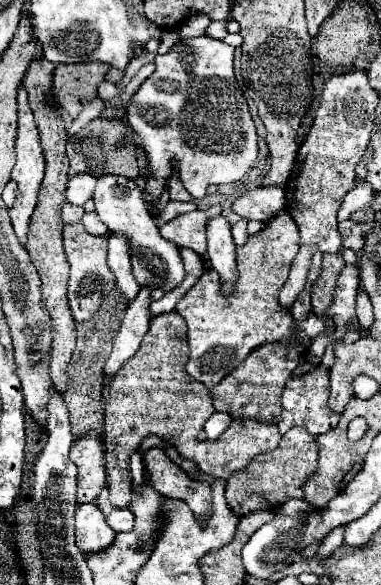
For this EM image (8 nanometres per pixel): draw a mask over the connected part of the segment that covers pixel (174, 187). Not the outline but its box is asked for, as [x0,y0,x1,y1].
[168,173,194,201]

